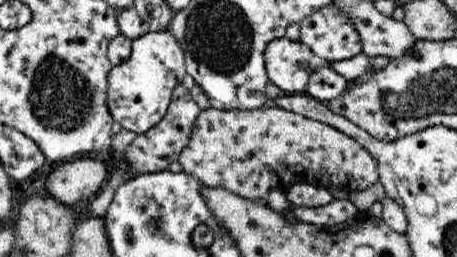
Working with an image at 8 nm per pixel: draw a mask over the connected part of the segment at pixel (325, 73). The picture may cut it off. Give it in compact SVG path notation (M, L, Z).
M320 67L318 71L314 71L310 75L310 81L304 93L328 104L332 99L336 99L338 95L342 94L346 87L347 81L341 75L329 67Z

